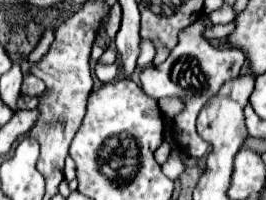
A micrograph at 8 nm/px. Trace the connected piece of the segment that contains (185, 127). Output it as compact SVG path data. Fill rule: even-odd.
M201 19L197 23L191 23L191 27L183 29L183 33L179 35L179 43L169 53L167 61L157 67L147 67L141 73L143 91L149 97L153 97L153 99L175 97L185 103L185 109L173 117L173 133L175 133L177 147L195 159L201 159L209 153L209 143L205 143L205 139L199 137L197 127L195 127L199 111L213 95L217 95L217 91L223 87L225 81L239 77L239 71L245 63L245 55L237 49L223 49L221 51L221 49L211 47L209 41L201 37L203 29L205 29L205 25Z

